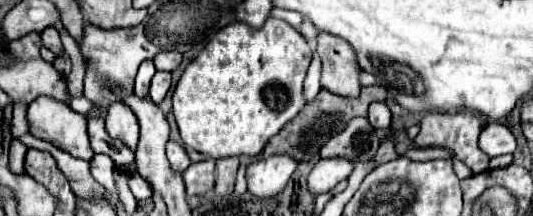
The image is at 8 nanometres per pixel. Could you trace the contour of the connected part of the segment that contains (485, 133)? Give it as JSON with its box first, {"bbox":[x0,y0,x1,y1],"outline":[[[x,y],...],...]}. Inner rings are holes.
{"bbox":[479,123,517,155],"outline":[[[487,123],[485,129],[479,135],[479,147],[489,155],[505,155],[513,153],[517,149],[517,139],[515,135],[501,123]]]}

